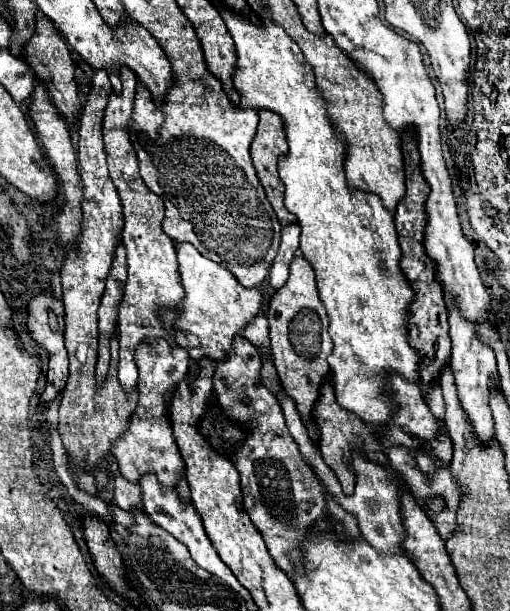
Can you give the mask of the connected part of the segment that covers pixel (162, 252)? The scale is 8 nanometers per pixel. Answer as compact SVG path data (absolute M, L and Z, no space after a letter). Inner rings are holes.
M120 67L120 79L122 79L122 91L120 95L112 93L110 103L104 111L104 149L106 149L106 163L110 169L110 179L114 181L120 203L122 203L122 217L124 217L124 229L122 229L122 245L126 249L126 265L128 265L128 277L124 285L124 297L118 311L118 339L120 339L120 363L118 363L118 379L124 391L132 391L138 385L138 369L134 363L134 351L136 345L144 339L156 335L164 337L166 341L174 343L174 337L168 335L168 331L162 329L162 321L158 317L158 311L162 307L178 307L182 303L182 283L178 275L178 261L176 261L176 249L172 239L162 231L162 219L164 219L164 203L162 199L152 193L140 173L138 173L138 159L134 153L134 147L128 139L128 119L132 115L134 107L134 95L136 95L136 75Z

